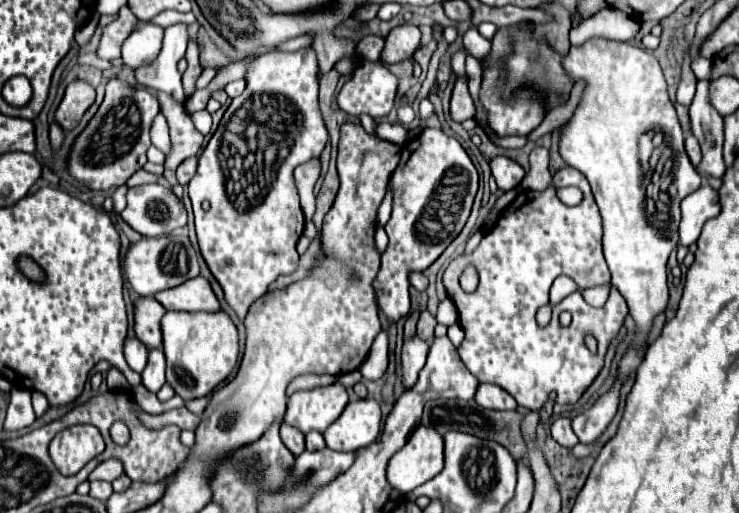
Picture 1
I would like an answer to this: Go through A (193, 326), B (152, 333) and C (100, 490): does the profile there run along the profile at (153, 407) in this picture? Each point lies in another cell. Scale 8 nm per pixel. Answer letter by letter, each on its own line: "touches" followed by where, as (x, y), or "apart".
A: touches (181, 397)
B: apart
C: apart

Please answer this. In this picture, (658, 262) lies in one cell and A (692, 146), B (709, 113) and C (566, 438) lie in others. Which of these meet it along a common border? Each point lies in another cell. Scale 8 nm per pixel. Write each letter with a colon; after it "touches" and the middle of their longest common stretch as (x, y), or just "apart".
A: touches (687, 153)
B: touches (698, 172)
C: touches (574, 430)

